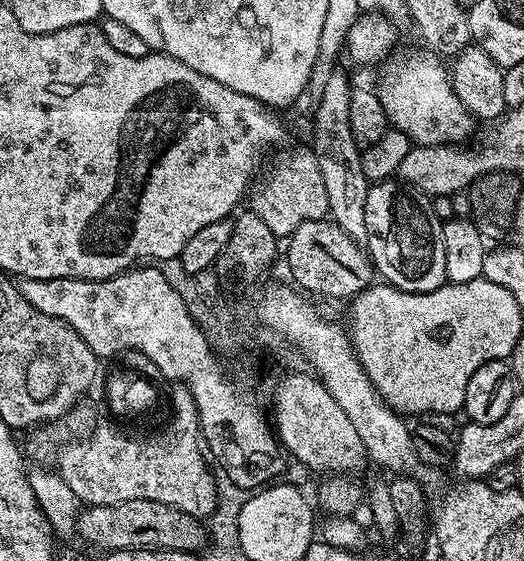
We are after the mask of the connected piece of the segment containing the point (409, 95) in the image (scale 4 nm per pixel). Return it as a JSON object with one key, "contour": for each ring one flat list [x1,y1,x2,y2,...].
{"contour":[[431,51,423,52,408,53,405,57,398,58,397,61,389,60,388,69,380,73,378,92,382,107,388,116,388,124,391,128,402,131,408,136,409,142,416,145,460,145,467,142,471,138,468,136,472,133,474,118,466,111,466,107,462,107,462,99,454,95,452,79,445,62]]}

